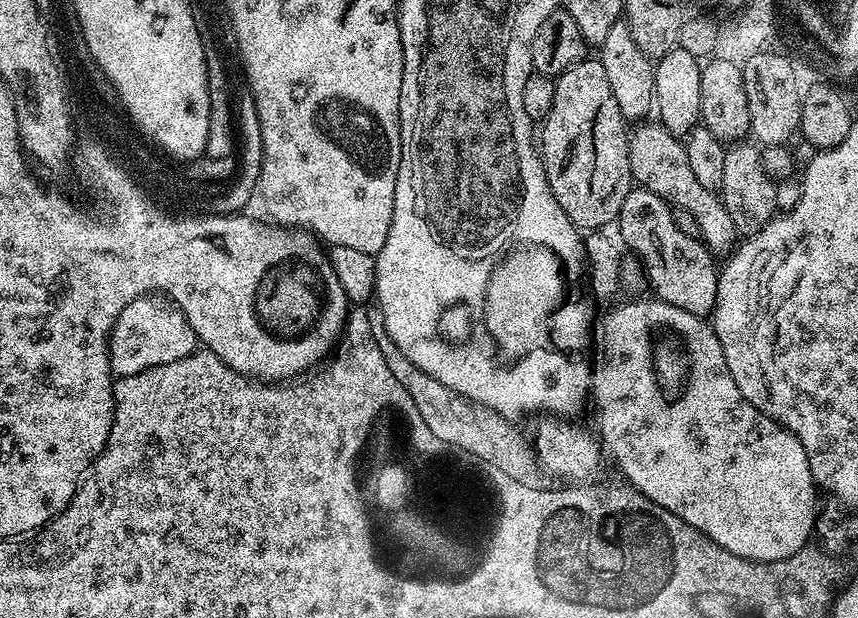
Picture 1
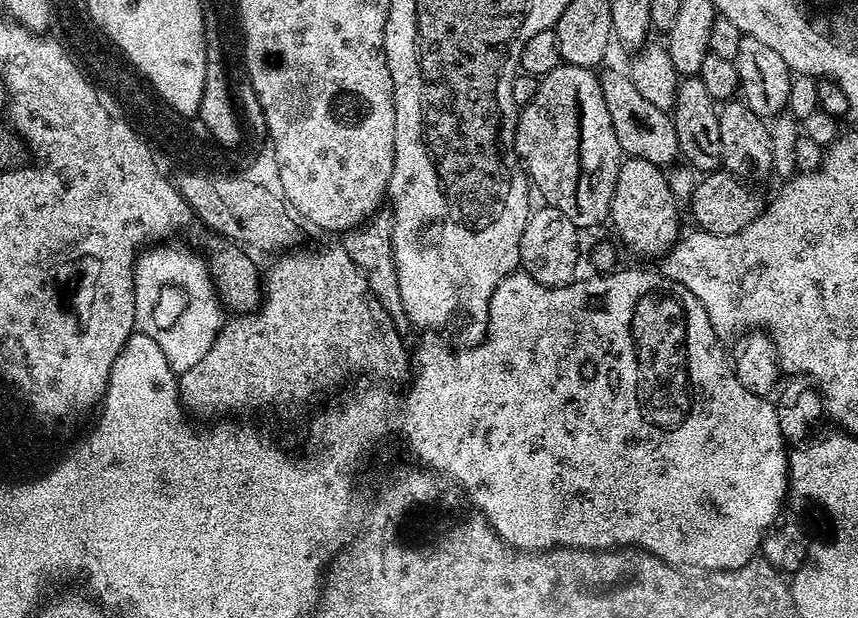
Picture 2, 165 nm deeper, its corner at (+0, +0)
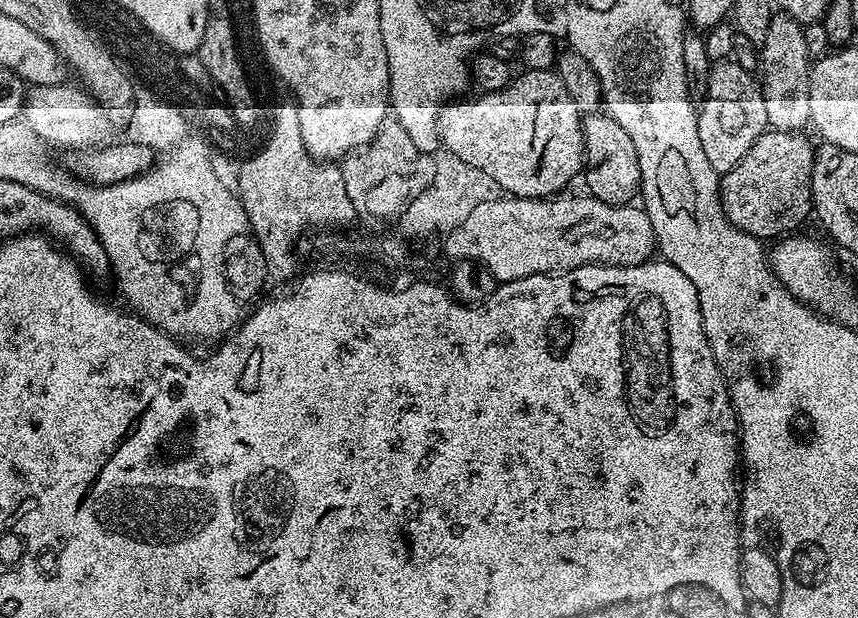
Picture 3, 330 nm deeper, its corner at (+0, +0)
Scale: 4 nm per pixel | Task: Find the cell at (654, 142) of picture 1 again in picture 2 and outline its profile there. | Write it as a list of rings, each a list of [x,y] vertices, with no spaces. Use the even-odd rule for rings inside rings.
[[[614,68],[605,70],[599,73],[600,85],[621,153],[631,159],[654,162],[663,168],[673,165],[679,157],[679,148],[671,115],[642,97],[629,73]]]

